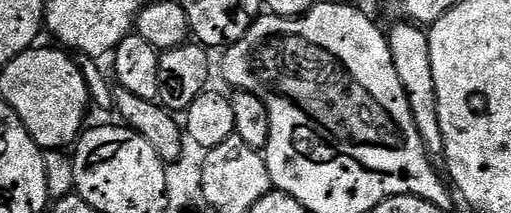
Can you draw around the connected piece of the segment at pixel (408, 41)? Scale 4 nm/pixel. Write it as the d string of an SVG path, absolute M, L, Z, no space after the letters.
M411 22L399 23L392 29L389 27L386 32L390 54L394 58L394 70L398 70L402 90L406 90L410 102L410 114L414 114L414 126L418 126L418 134L426 146L428 155L440 158L444 155L444 139L442 126L438 122L438 94L434 86L434 66L430 62L428 32Z

